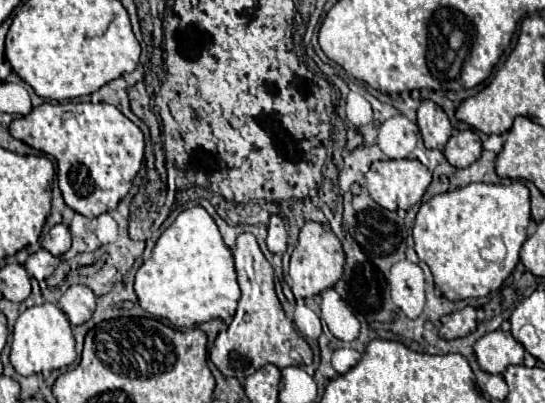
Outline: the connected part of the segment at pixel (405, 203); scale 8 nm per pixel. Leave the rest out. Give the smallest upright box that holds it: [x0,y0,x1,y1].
[367,158,431,210]

